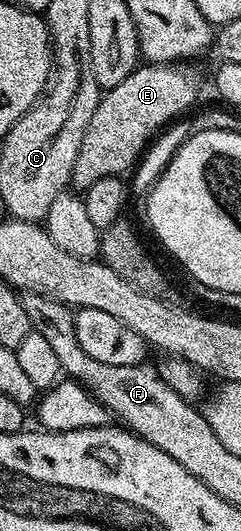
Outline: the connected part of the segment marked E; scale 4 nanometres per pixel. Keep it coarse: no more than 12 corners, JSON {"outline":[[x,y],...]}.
{"outline":[[140,65],[86,125],[73,188],[131,172],[196,79]]}

